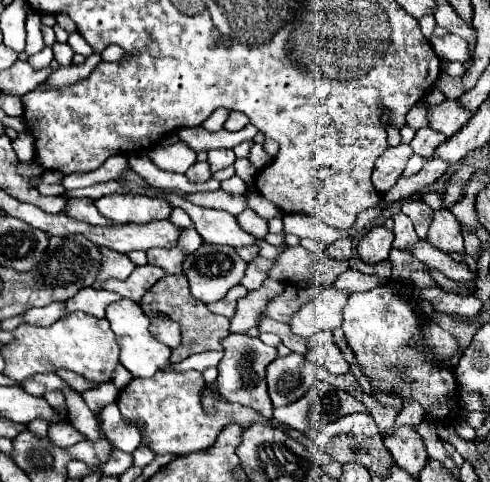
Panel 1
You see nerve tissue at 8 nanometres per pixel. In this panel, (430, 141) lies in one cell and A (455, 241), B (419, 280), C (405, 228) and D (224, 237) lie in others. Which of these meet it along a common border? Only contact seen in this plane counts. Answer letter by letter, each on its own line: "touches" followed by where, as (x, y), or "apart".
A: apart
B: apart
C: apart
D: apart

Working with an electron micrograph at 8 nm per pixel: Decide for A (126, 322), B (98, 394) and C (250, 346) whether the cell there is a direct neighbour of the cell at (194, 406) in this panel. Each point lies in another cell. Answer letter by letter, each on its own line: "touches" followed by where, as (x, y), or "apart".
A: touches (147, 377)
B: touches (118, 395)
C: touches (240, 404)

